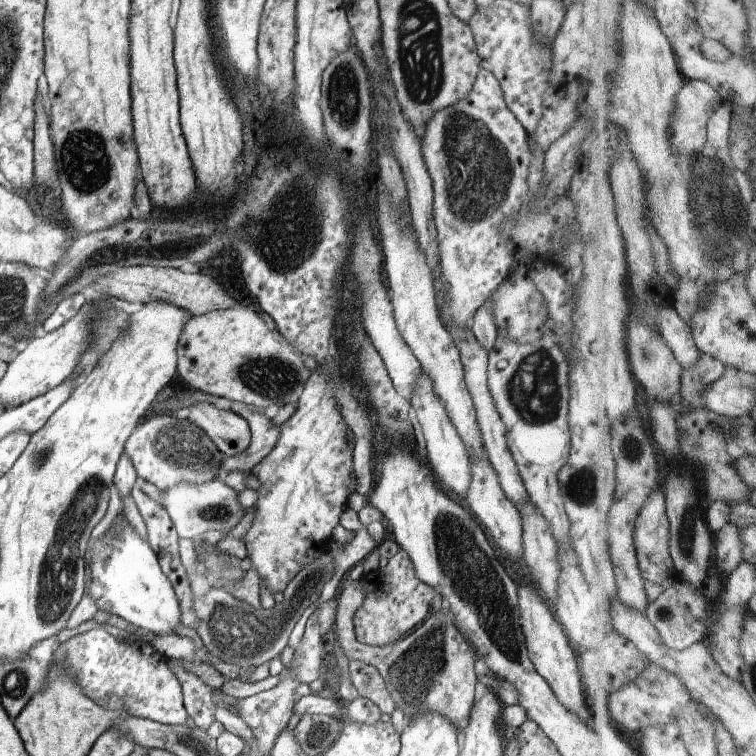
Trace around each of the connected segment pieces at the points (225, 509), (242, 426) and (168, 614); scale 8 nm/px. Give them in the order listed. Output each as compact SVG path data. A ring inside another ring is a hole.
M182 480L180 486L162 490L162 502L159 503L168 512L179 538L193 540L208 530L232 530L248 511L240 504L238 492L234 488L228 488L226 482L220 480L205 483L189 483Z
M196 402L182 414L186 422L204 430L211 442L225 456L233 457L246 452L251 443L251 430L245 418L235 412L220 410L208 402Z
M123 512L116 518L126 520L122 532L112 534L111 527L92 544L90 582L85 585L86 594L100 610L116 614L144 631L154 635L174 634L183 623L180 602L170 579L164 576L157 554L149 542L140 537Z

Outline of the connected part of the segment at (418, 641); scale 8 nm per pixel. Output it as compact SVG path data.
M359 580L346 586L341 583L337 596L335 638L348 660L363 662L378 669L395 708L404 712L406 722L424 712L436 712L454 724L457 734L460 734L466 728L474 708L476 652L454 624L452 610L445 608L438 612L431 611L420 625L388 646L366 646L357 640L353 627L353 612L362 606L366 596L364 586Z

